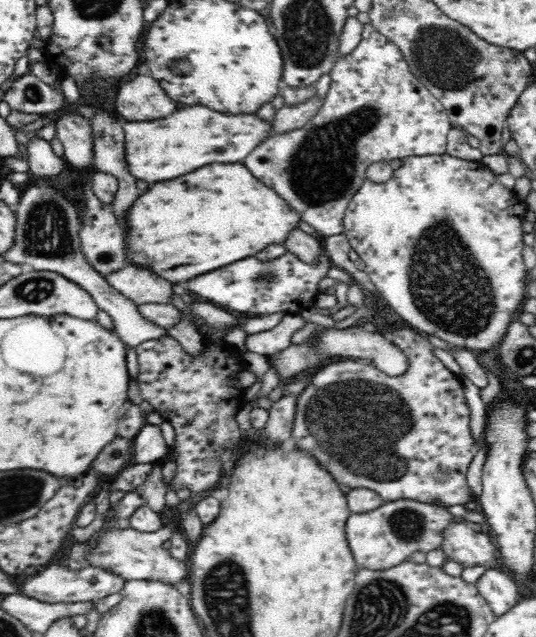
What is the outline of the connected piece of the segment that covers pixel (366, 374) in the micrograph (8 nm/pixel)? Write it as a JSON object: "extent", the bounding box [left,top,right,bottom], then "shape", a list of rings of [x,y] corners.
{"extent":[294,326,482,507],"shape":[[[410,326],[394,330],[390,334],[390,340],[402,349],[402,352],[408,357],[410,366],[406,374],[402,376],[393,377],[383,372],[380,372],[372,363],[366,363],[362,360],[338,359],[328,363],[322,370],[317,372],[310,385],[305,388],[297,398],[296,414],[294,422],[294,438],[296,439],[296,447],[302,449],[316,461],[320,462],[326,470],[332,472],[334,480],[338,480],[340,484],[349,486],[350,489],[364,488],[376,492],[383,500],[396,501],[401,499],[409,499],[422,503],[436,503],[440,506],[449,507],[456,505],[466,505],[475,498],[468,486],[466,480],[466,473],[474,458],[477,456],[482,444],[476,443],[472,437],[472,429],[470,429],[470,422],[472,422],[470,407],[467,403],[464,389],[460,379],[456,377],[454,371],[449,369],[434,353],[432,352],[432,344],[423,337],[423,334]]]}

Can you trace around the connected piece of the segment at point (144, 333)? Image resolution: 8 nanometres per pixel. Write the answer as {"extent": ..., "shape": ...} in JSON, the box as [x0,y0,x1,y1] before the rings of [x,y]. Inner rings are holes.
{"extent":[5,185,170,348],"shape":[[[32,185],[21,194],[15,212],[18,217],[15,243],[5,252],[5,260],[13,263],[28,262],[37,271],[58,272],[59,275],[85,288],[86,292],[92,295],[99,310],[105,310],[111,316],[115,331],[129,348],[135,348],[147,340],[170,337],[167,328],[162,328],[142,316],[139,304],[112,288],[112,285],[87,261],[79,237],[82,215],[60,191],[51,185]]]}

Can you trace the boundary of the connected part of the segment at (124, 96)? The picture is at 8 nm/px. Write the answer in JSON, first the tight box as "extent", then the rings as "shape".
{"extent":[112,76,176,121],"shape":[[[134,76],[129,82],[120,84],[114,94],[112,108],[124,121],[130,120],[156,120],[166,118],[176,110],[176,104],[164,94],[160,84],[150,76]]]}

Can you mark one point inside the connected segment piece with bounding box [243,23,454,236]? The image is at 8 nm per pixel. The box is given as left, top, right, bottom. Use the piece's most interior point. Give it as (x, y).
(375, 110)

